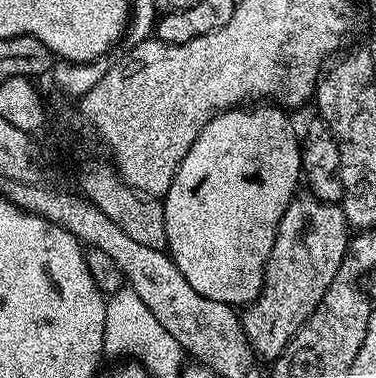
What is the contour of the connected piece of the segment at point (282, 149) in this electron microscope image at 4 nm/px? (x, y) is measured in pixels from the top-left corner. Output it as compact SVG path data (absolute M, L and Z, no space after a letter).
M236 106L213 117L199 140L193 142L189 154L185 154L167 195L162 197L166 251L177 270L185 274L185 282L197 294L232 306L246 306L259 297L275 231L285 210L296 199L295 187L303 172L301 140L295 137L295 128L287 121L288 113L279 106L259 107L263 106Z

